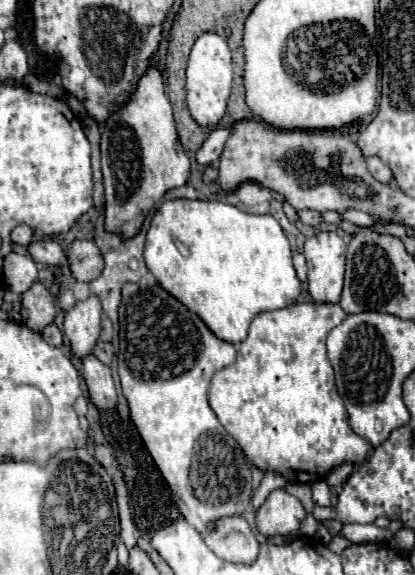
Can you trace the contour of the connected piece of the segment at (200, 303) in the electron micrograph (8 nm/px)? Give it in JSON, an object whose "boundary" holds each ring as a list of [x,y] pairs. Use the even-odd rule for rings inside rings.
{"boundary":[[[170,200],[156,210],[148,236],[144,258],[148,270],[160,286],[178,298],[188,310],[196,312],[204,324],[224,342],[238,344],[246,338],[252,318],[266,310],[280,310],[296,302],[302,292],[302,282],[292,266],[290,242],[274,220],[274,216],[256,216],[238,210],[224,202],[204,200]]]}

